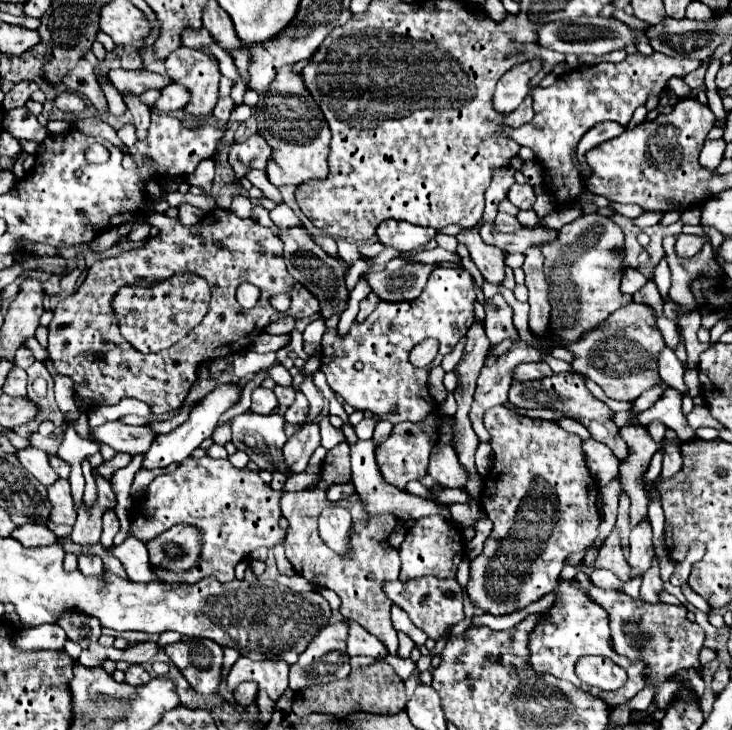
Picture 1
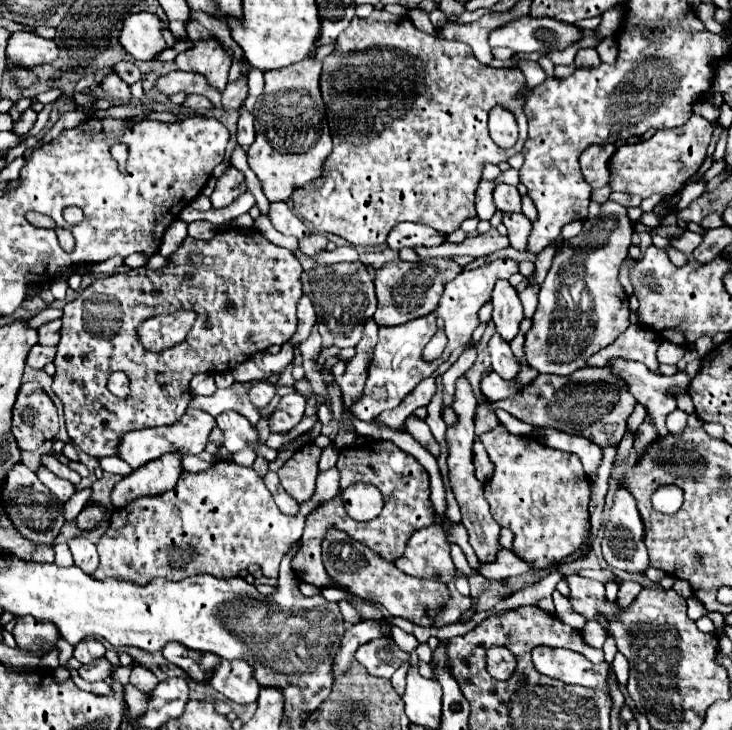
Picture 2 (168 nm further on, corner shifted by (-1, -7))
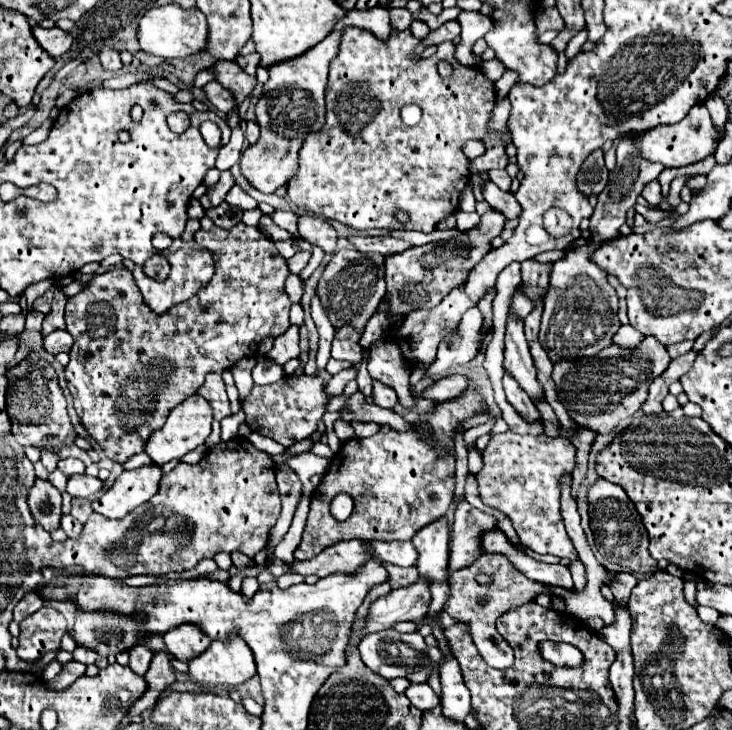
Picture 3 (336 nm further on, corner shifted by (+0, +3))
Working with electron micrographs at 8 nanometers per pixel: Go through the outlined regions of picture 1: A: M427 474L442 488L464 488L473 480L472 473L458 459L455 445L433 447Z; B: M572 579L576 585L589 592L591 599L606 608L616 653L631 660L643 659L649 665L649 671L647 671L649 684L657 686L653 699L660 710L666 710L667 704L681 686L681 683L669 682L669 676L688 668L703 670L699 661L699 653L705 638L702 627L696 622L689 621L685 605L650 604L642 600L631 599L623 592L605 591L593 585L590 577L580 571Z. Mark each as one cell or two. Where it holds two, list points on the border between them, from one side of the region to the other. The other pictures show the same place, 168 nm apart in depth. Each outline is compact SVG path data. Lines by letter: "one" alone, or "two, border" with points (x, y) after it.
A: one
B: one

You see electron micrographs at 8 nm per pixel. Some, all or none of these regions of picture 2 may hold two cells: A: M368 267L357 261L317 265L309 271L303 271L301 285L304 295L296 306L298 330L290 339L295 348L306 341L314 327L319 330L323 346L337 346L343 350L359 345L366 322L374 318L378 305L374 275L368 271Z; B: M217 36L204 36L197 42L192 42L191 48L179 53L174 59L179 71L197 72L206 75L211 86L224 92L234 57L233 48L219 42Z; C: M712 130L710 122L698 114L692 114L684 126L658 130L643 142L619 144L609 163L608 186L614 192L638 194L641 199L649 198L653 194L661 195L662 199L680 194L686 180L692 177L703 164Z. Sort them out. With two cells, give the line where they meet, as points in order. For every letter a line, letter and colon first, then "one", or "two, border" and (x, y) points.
A: two, border (304, 295), (313, 306), (316, 326)
B: one
C: one

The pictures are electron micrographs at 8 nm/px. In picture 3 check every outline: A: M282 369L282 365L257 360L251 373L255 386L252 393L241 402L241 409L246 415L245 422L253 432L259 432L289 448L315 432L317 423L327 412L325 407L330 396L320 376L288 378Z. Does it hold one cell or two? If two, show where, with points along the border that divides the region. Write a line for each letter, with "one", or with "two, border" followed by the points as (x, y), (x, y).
A: two, border (284, 377), (265, 385), (255, 385)

